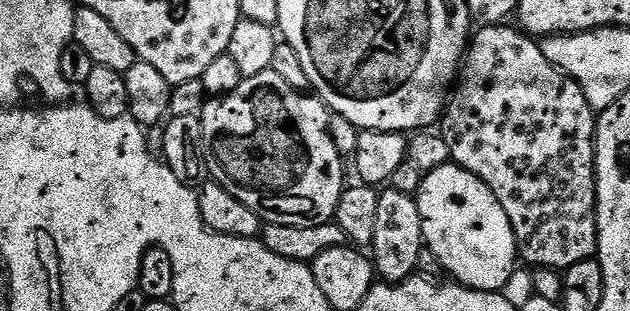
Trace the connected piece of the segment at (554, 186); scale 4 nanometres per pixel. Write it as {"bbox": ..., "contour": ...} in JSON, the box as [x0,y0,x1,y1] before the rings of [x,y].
{"bbox":[441,23,597,271],"contour":[[[507,23],[485,25],[470,38],[467,52],[463,54],[463,63],[457,74],[453,92],[443,110],[441,132],[445,143],[449,143],[451,161],[460,165],[465,171],[477,175],[477,179],[481,179],[481,183],[485,183],[485,187],[489,187],[489,191],[493,191],[497,203],[501,203],[501,207],[505,207],[505,215],[509,215],[509,223],[513,227],[518,256],[522,260],[524,257],[528,261],[528,263],[526,262],[528,266],[562,271],[573,267],[573,263],[592,260],[597,253],[597,223],[595,222],[595,126],[597,113],[592,109],[589,99],[585,99],[585,91],[581,91],[579,84],[567,76],[563,70],[558,69],[553,63],[549,63],[549,59],[545,59],[543,46],[534,36],[528,35],[518,28],[510,29],[509,26],[510,24]]]}

